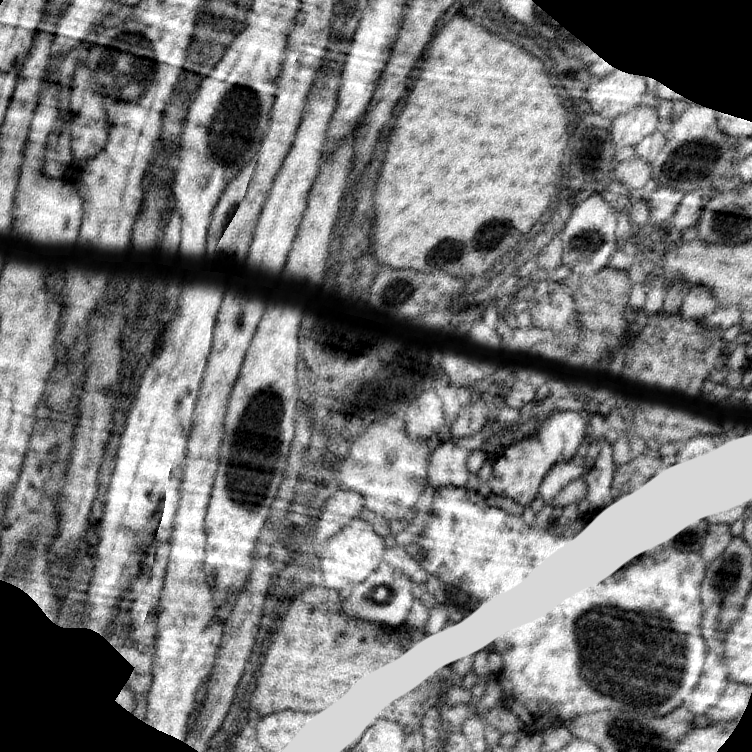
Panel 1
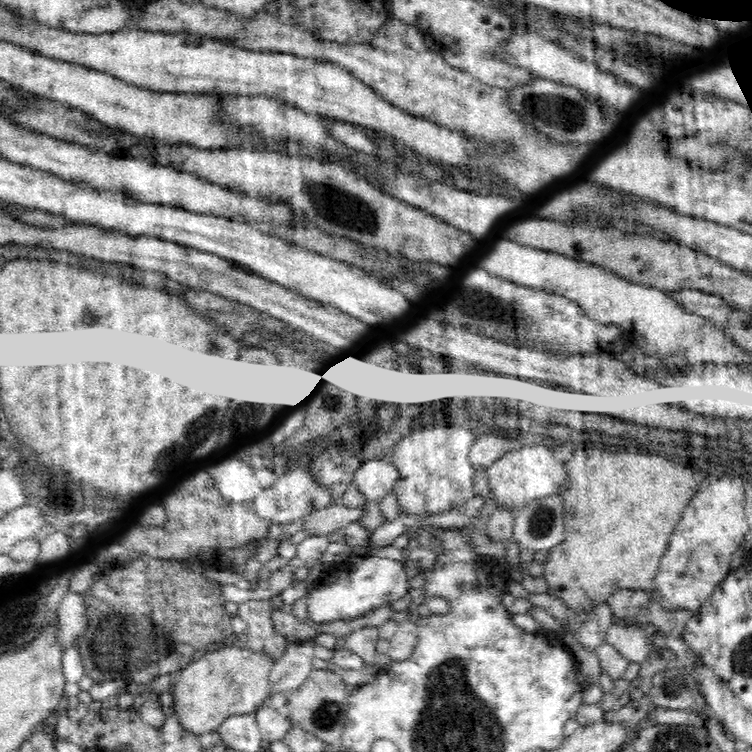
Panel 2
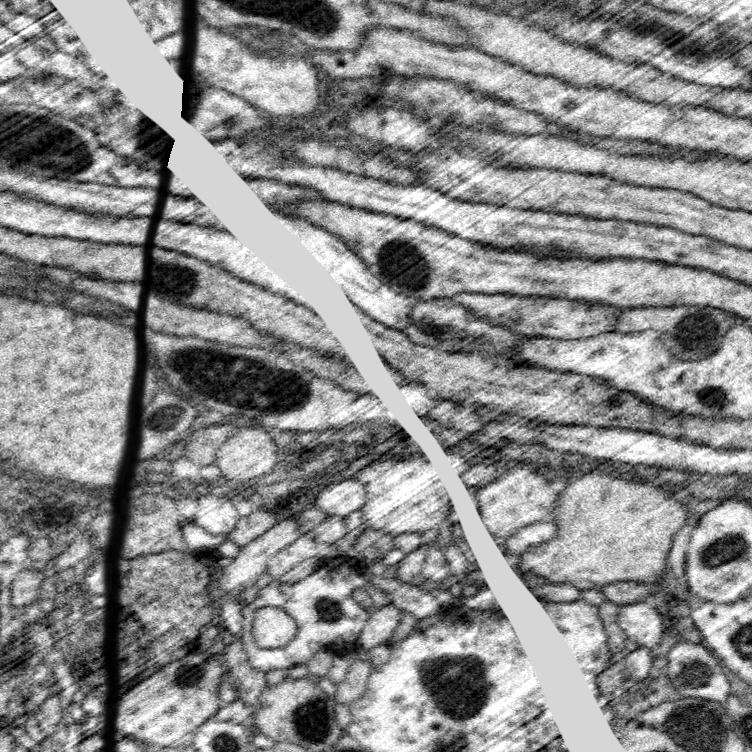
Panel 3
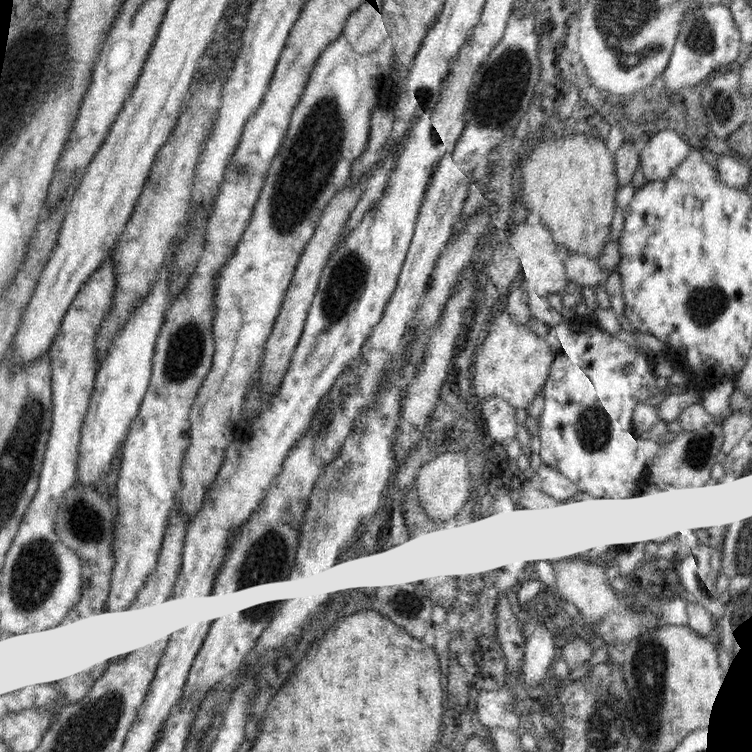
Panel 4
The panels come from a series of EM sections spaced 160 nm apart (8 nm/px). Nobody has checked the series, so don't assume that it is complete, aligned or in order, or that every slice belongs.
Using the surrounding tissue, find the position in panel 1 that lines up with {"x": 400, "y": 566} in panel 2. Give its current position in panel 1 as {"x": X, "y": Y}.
{"x": 495, "y": 485}

